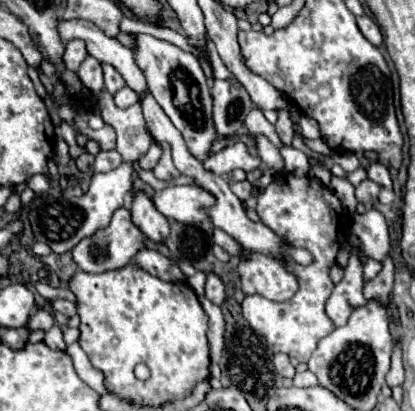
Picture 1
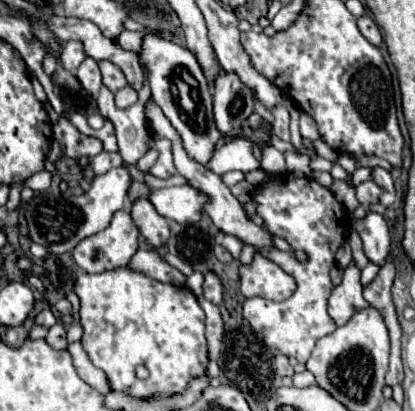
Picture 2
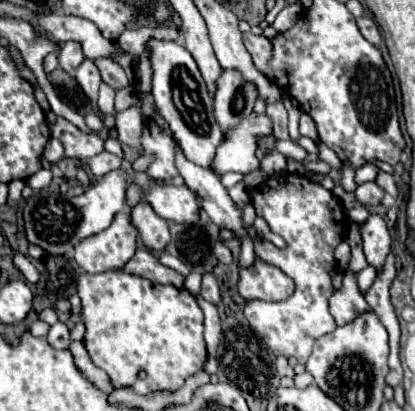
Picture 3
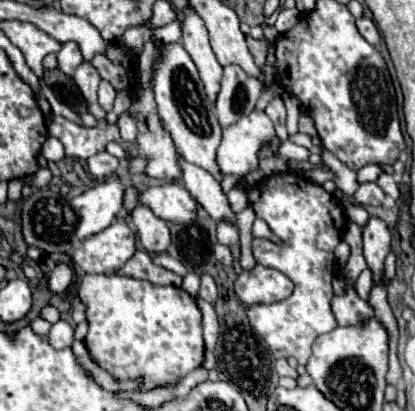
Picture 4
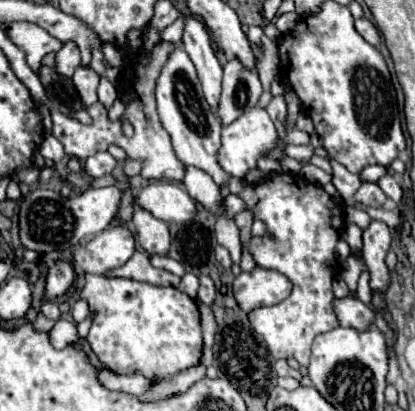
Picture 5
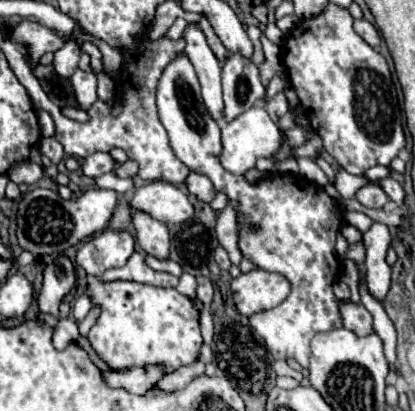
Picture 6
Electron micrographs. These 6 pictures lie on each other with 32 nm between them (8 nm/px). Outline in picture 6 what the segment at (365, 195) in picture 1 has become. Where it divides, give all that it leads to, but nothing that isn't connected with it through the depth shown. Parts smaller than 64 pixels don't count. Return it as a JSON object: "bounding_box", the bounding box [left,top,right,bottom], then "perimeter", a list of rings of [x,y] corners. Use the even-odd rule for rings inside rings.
{"bounding_box":[356,184,388,208],"perimeter":[[[368,184],[368,186],[364,186],[364,188],[358,190],[356,200],[360,204],[364,204],[366,208],[382,208],[388,202],[388,196],[386,196],[386,192],[382,188]]]}

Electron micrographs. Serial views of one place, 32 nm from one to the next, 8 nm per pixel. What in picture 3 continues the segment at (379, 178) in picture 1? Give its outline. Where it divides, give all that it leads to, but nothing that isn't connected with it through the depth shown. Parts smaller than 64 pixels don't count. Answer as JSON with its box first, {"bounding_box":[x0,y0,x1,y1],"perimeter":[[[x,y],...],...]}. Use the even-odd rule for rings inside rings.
{"bounding_box":[376,170,398,198],"perimeter":[[[380,170],[380,174],[378,174],[376,182],[378,182],[378,186],[380,186],[384,192],[388,192],[390,196],[394,196],[394,198],[396,198],[398,188],[396,188],[396,182],[394,182],[392,174],[386,174],[386,172],[382,172],[382,170]]]}

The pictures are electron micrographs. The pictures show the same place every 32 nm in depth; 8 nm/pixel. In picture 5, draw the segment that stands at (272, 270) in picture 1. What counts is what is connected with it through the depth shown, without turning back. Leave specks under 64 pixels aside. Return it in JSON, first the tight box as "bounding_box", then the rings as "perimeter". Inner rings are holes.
{"bounding_box":[232,266,292,314],"perimeter":[[[256,266],[252,272],[242,272],[234,278],[232,290],[238,306],[248,314],[254,308],[274,306],[286,300],[292,292],[292,282],[280,272]]]}

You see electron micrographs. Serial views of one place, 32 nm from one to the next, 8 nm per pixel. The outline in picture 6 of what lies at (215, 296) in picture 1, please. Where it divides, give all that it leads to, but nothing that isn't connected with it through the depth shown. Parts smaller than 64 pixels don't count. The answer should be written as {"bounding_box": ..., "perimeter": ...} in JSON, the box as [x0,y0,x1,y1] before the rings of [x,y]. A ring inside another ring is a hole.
{"bounding_box":[196,276,214,306],"perimeter":[[[196,276],[196,282],[198,282],[198,286],[196,286],[196,296],[204,302],[204,306],[210,306],[212,296],[214,296],[214,288],[212,288],[210,280],[204,278],[204,276]]]}

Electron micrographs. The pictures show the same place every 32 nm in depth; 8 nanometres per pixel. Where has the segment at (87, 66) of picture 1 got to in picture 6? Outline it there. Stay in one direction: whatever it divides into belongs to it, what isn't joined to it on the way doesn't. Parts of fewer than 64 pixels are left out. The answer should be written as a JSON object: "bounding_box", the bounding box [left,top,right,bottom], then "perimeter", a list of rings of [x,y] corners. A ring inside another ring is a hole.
{"bounding_box":[70,70,98,110],"perimeter":[[[76,70],[74,76],[70,78],[70,84],[72,84],[72,92],[74,92],[74,98],[76,98],[80,110],[88,110],[98,100],[98,96],[96,96],[96,76],[94,74]]]}

